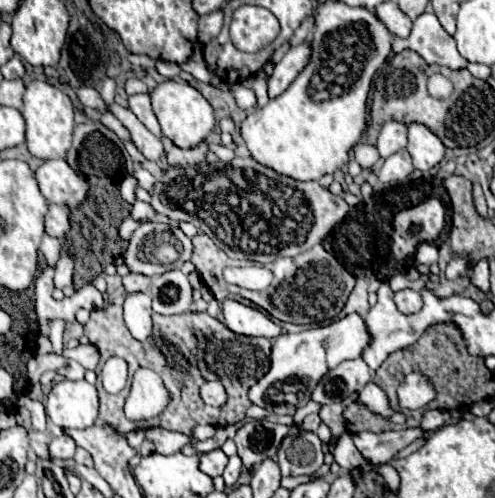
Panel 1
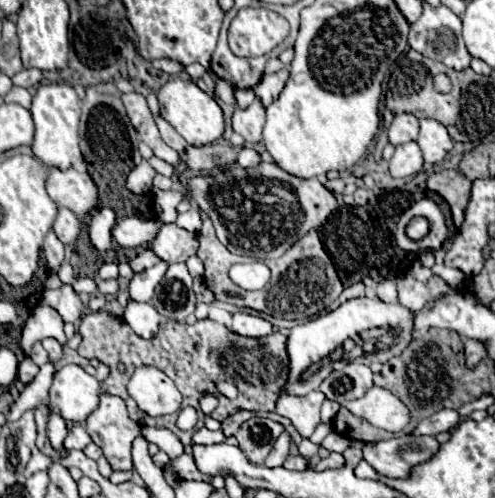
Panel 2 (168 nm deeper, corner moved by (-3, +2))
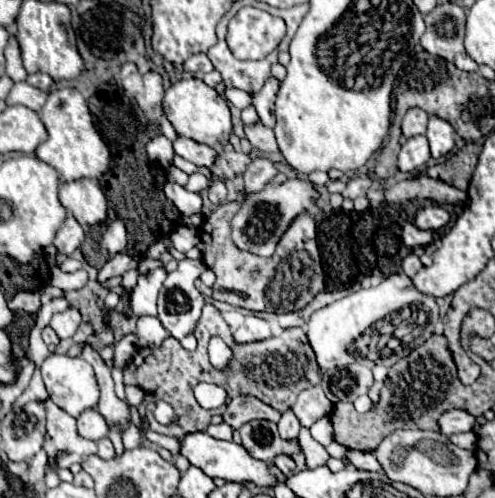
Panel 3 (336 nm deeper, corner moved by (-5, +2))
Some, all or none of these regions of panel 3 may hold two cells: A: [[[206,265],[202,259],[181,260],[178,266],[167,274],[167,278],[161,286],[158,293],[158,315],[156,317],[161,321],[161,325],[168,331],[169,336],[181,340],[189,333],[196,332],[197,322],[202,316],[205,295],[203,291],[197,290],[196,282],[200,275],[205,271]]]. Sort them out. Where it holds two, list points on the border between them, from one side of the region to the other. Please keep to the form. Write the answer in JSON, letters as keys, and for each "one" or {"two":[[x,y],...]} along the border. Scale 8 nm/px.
{"A":"one"}

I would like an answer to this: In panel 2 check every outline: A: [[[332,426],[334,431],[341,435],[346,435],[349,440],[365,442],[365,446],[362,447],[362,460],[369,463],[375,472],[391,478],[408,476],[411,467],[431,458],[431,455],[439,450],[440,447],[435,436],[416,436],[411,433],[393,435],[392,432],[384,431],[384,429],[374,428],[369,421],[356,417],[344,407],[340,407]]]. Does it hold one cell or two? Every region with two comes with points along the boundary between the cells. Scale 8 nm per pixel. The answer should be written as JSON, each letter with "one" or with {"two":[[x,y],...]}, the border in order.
{"A":{"two":[[393,435],[387,439],[366,443]]}}

